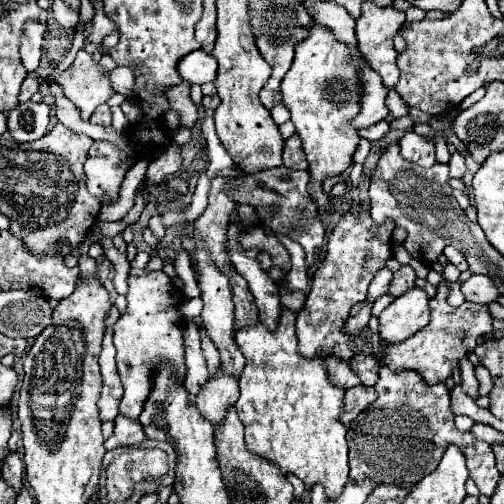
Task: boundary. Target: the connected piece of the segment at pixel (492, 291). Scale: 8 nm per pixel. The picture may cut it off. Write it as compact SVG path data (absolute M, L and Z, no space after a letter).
M473 274L467 282L461 284L461 292L465 294L465 300L479 304L491 304L501 296L495 282L485 274Z

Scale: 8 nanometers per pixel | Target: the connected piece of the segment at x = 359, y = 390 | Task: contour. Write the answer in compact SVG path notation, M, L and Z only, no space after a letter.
M353 386L347 390L345 394L345 412L341 416L341 422L347 426L349 422L353 422L357 418L359 412L363 412L369 404L373 404L377 400L377 392L371 386Z

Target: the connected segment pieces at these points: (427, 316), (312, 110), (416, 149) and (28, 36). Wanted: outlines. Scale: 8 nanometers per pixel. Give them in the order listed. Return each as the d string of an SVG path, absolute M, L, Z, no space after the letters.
M413 286L397 296L391 306L379 316L379 336L385 342L403 342L425 328L431 320L429 296L423 288Z
M313 20L313 24L309 26L309 36L295 44L295 60L281 82L283 104L291 112L291 122L297 128L297 134L303 142L305 158L309 162L309 174L311 174L309 194L313 196L315 202L319 202L319 208L323 208L323 210L331 210L329 206L325 206L325 204L329 204L329 196L321 188L323 178L325 176L337 176L345 168L349 168L349 164L353 162L353 154L355 154L359 140L361 140L359 132L351 126L351 120L361 110L361 98L363 98L363 84L359 78L361 70L363 70L363 56L353 54L351 48L345 42L339 42L329 28L325 28L317 20Z
M405 132L405 136L399 140L401 156L409 162L415 162L423 168L431 168L435 164L435 146L423 136L417 136L415 132Z
M39 22L25 24L23 38L21 38L21 58L23 58L23 66L27 68L27 72L37 70L39 66L43 32L45 32L45 24L39 24Z

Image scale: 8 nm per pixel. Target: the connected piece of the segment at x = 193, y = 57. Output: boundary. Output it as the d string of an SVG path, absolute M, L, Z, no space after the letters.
M193 50L179 60L177 70L189 84L207 84L217 76L217 60L203 50Z

